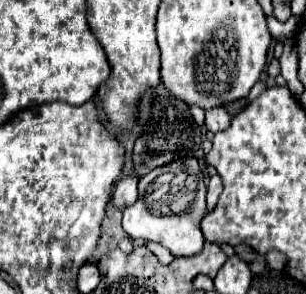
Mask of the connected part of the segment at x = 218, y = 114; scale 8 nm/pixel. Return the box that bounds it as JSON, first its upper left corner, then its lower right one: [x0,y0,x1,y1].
[205,107,231,131]

